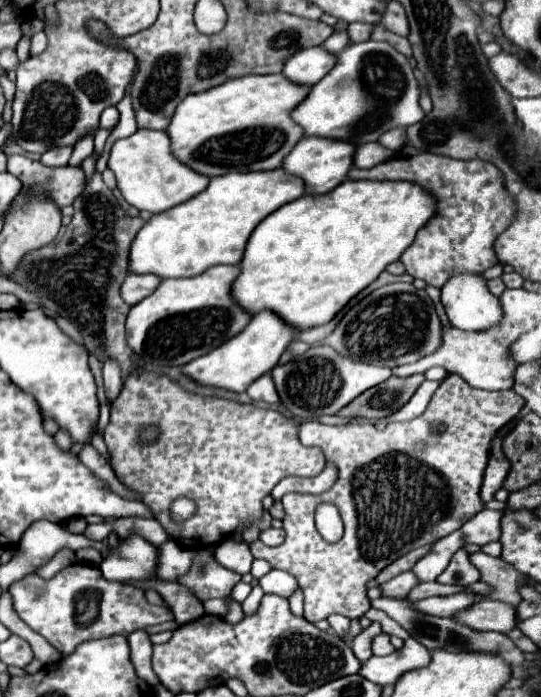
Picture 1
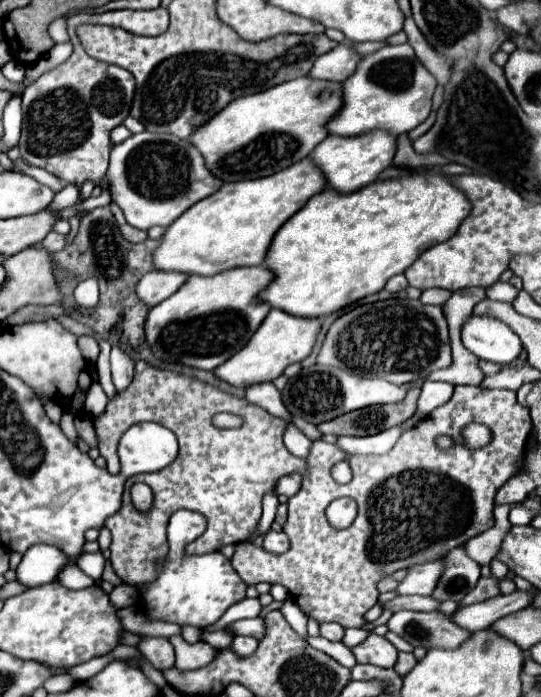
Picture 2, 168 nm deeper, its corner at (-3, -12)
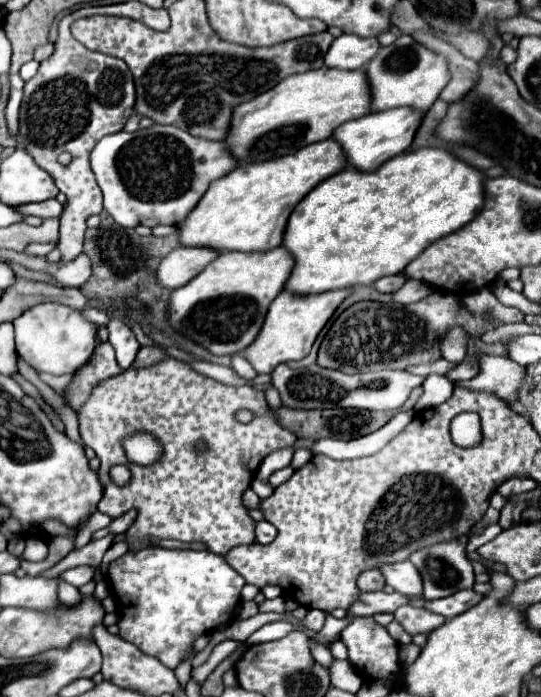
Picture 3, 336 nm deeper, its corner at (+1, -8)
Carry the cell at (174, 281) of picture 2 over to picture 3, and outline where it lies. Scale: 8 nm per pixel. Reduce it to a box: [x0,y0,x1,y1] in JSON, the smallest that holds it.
[155,248,219,290]

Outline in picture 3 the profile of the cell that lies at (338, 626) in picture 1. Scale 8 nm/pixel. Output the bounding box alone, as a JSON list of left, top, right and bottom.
[303,610,325,632]

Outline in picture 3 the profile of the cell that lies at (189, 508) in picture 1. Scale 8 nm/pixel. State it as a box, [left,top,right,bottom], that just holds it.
[107,546,245,668]

